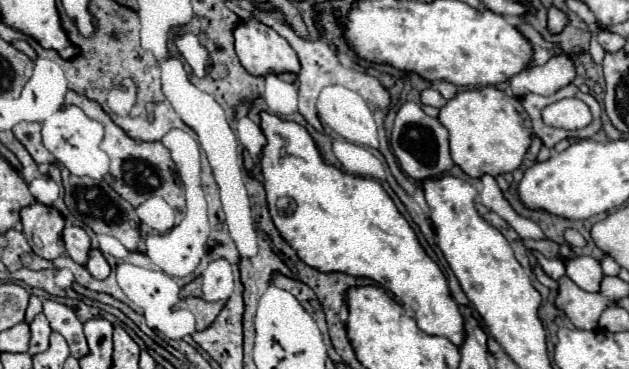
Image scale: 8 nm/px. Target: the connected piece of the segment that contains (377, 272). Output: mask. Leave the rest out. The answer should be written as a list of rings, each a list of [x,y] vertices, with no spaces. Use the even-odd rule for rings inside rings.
[[[262,112],[262,132],[266,136],[266,146],[262,150],[262,174],[266,176],[264,186],[268,194],[268,208],[272,220],[282,234],[282,238],[296,250],[300,260],[304,260],[312,268],[320,268],[320,272],[348,272],[350,276],[366,276],[378,282],[382,288],[392,292],[404,306],[410,306],[416,314],[416,324],[420,330],[436,336],[448,338],[454,346],[460,346],[466,338],[464,332],[464,316],[460,306],[452,298],[448,290],[448,280],[444,278],[438,264],[424,252],[422,244],[414,228],[408,220],[398,212],[394,200],[386,194],[374,178],[352,176],[338,170],[332,164],[326,164],[318,152],[318,146],[296,122],[286,122],[278,116]],[[280,196],[290,196],[296,202],[296,210],[292,216],[280,216],[276,210],[276,200]]]

